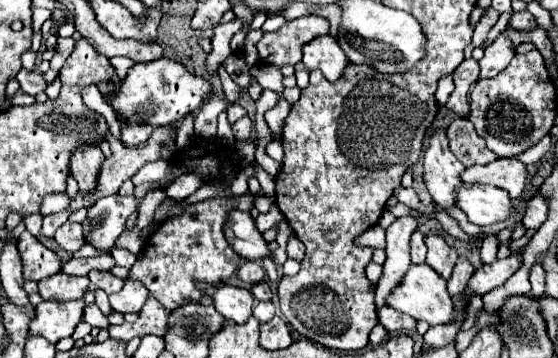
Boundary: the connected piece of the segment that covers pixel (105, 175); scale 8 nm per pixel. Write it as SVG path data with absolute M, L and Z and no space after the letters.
M172 125L168 127L156 127L150 139L138 147L124 147L114 135L108 135L108 143L112 149L112 155L104 159L104 167L100 167L100 183L96 183L96 195L88 199L88 195L78 195L70 199L70 205L76 205L76 211L82 207L90 207L96 203L96 199L102 199L106 195L118 193L120 185L130 179L144 163L150 163L154 159L160 159L160 145L164 141L174 141L170 137Z

